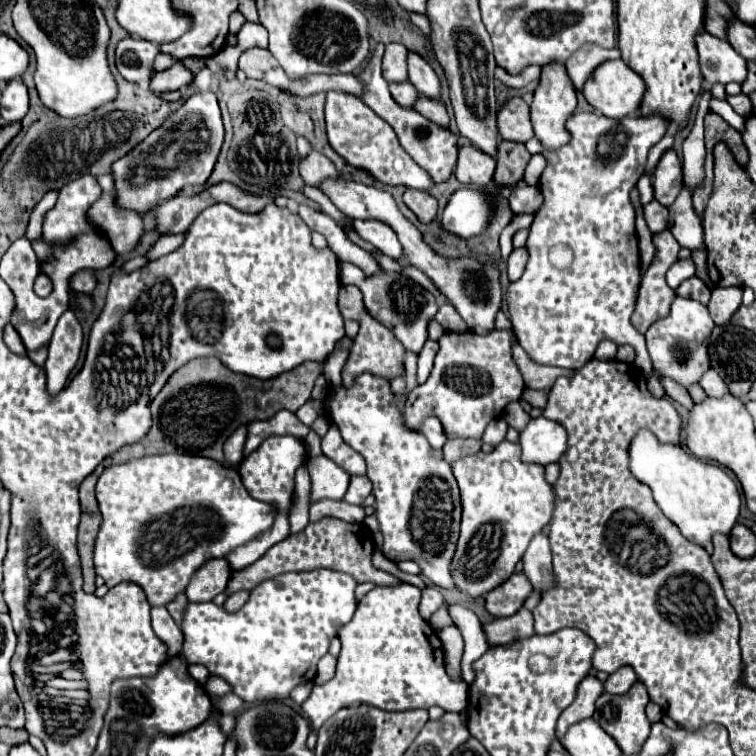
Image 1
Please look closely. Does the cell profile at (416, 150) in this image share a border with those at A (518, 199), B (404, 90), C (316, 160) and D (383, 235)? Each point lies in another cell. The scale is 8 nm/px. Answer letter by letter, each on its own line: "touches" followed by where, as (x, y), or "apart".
A: apart
B: touches (396, 101)
C: apart
D: apart

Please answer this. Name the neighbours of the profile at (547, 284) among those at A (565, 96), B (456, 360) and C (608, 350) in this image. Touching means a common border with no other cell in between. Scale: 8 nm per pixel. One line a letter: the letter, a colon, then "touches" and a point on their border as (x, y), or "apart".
A: touches (561, 145)
B: touches (515, 334)
C: touches (604, 340)

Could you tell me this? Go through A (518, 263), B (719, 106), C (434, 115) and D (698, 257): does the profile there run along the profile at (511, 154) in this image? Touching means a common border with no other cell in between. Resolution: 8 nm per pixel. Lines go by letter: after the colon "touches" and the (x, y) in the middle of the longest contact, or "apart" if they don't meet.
A: apart
B: apart
C: apart
D: apart

